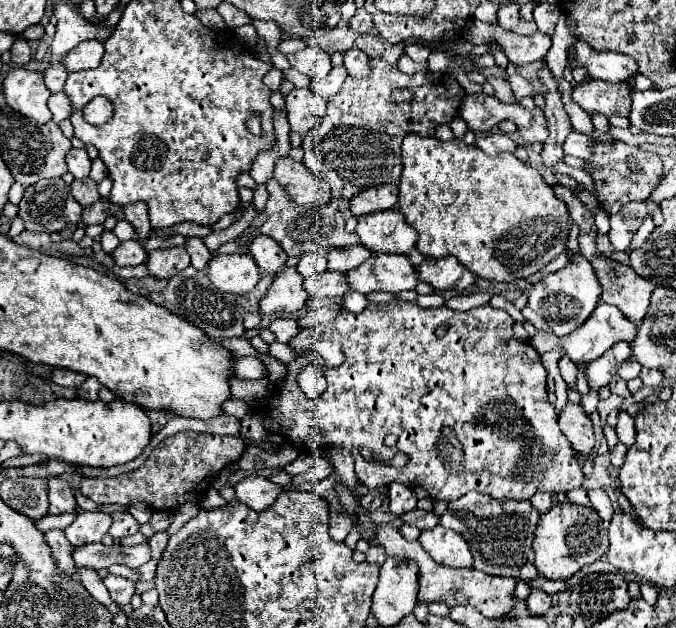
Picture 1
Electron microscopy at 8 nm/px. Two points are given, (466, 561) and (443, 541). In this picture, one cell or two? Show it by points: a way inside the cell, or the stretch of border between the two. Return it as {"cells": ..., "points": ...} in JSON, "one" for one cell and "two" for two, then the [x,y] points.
{"cells":"one","points":[[444,550]]}

